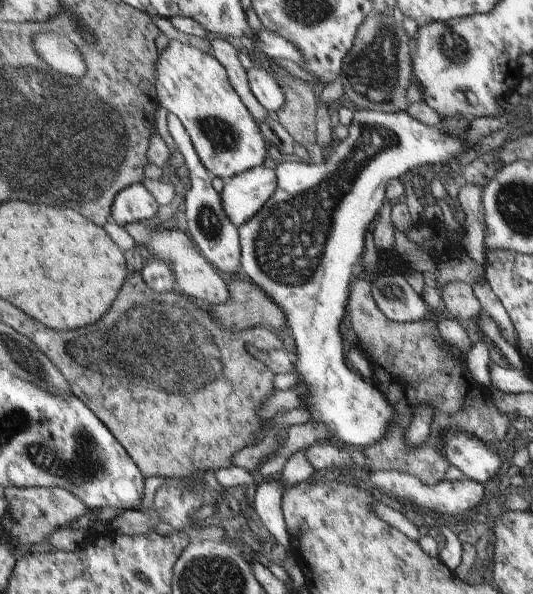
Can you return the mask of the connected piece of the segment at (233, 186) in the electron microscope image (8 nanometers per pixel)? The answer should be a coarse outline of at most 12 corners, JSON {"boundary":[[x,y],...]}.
{"boundary":[[275,169],[226,181],[227,218],[241,228],[271,199]]}

